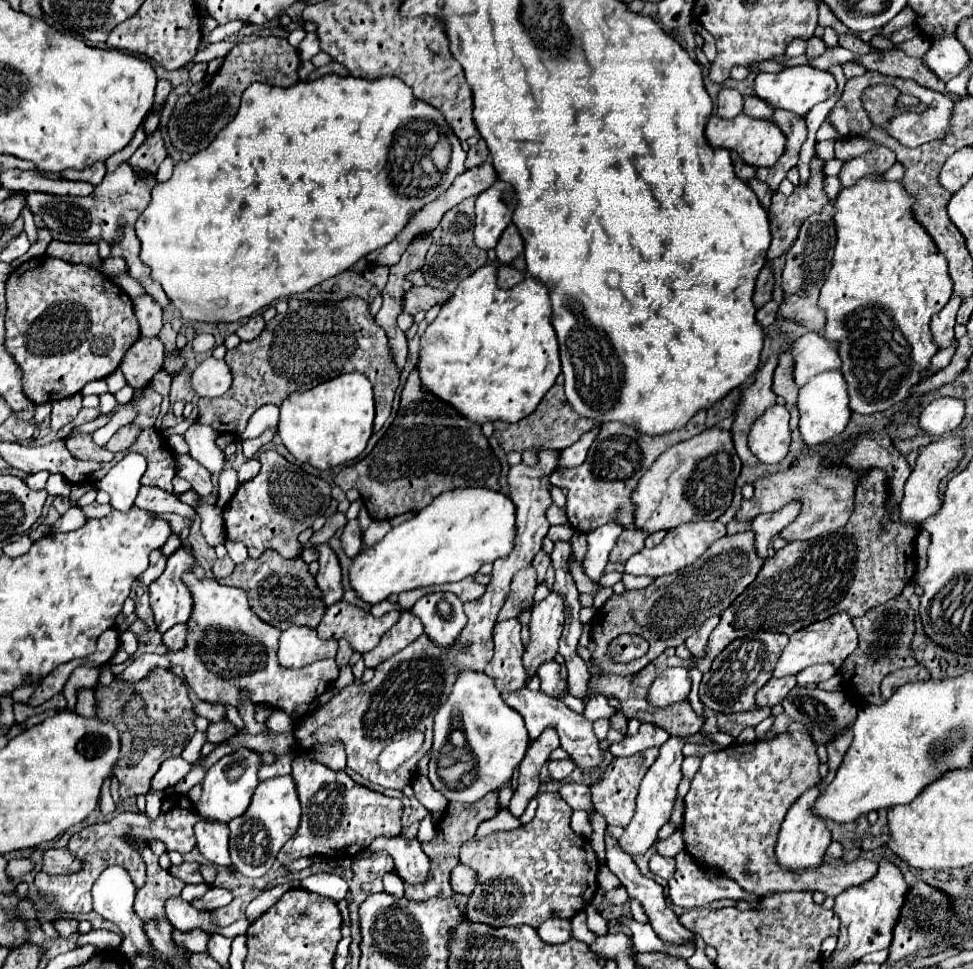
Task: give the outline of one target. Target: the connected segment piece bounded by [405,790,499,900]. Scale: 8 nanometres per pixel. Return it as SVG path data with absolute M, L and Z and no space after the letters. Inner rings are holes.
M497 790L491 792L491 794L487 794L487 796L483 796L475 804L449 802L449 806L445 808L441 820L435 826L433 840L421 844L423 852L427 854L427 858L431 861L427 884L419 884L419 886L405 884L405 898L411 898L411 900L429 900L429 898L449 898L449 896L453 896L451 886L449 886L449 880L453 868L459 864L459 848L463 846L463 842L467 842L467 840L471 840L475 836L477 826L483 820L491 820L493 816L497 816L497 812L499 812Z

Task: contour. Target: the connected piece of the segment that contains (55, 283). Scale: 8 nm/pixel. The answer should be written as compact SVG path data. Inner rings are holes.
M37 256L13 270L5 290L5 348L19 364L23 372L23 392L33 404L63 400L77 394L87 382L107 378L117 370L129 346L141 336L131 298L115 282L91 266L67 264L59 258Z

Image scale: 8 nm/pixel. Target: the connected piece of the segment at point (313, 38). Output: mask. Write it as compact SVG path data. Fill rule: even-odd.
M313 32L307 34L301 40L301 44L297 46L297 52L299 52L301 60L311 60L319 52L319 38L317 38L317 34L313 34Z

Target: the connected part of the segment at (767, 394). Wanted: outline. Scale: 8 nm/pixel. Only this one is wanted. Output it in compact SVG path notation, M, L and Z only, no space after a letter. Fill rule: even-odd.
M771 354L763 362L761 370L757 372L755 382L743 390L739 404L735 406L735 420L731 426L731 436L733 436L735 450L745 466L755 466L759 462L751 454L751 450L747 448L747 434L749 434L751 422L757 416L761 416L761 412L765 412L769 406L775 404L777 396L771 390L771 378L773 378L773 370L777 366L777 360L779 360L779 354Z

